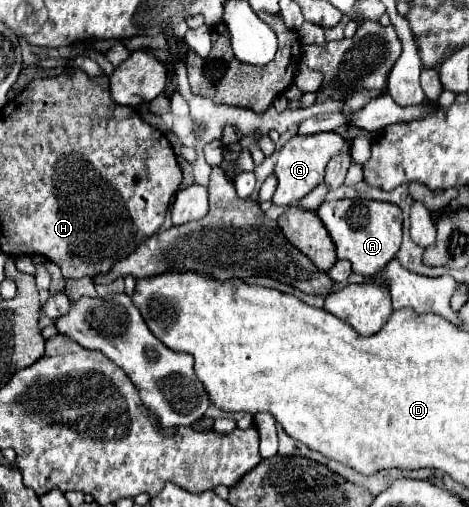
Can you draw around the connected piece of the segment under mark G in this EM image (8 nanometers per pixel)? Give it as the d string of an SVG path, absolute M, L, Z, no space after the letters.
M317 133L317 135L295 135L293 139L289 139L281 151L277 153L277 165L275 165L275 175L277 175L277 191L273 195L273 203L275 205L295 205L303 195L307 195L311 189L315 189L325 173L327 163L331 161L331 157L339 155L341 151L351 149L349 139L341 137L339 133Z

